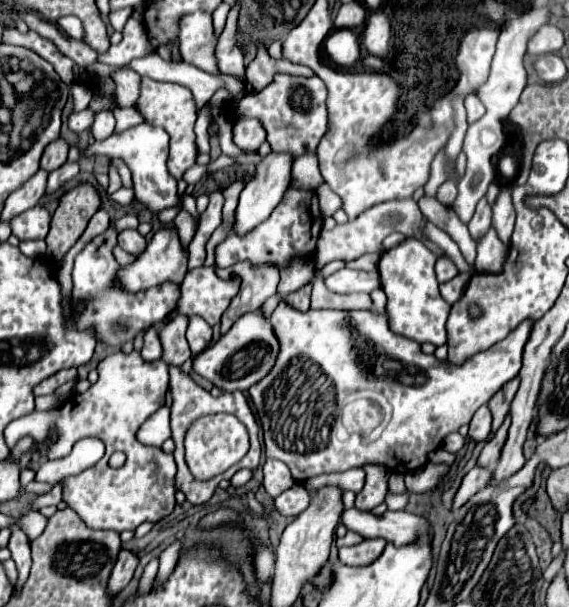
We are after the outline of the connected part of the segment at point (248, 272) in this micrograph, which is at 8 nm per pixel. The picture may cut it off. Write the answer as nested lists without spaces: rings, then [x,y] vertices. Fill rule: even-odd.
[[[238,263],[236,267],[216,268],[216,274],[221,279],[229,278],[233,272],[242,277],[242,285],[238,295],[232,299],[230,307],[222,315],[222,321],[220,321],[222,335],[234,325],[238,317],[250,311],[258,311],[262,303],[276,293],[276,285],[280,279],[278,271],[272,269],[272,265],[266,265],[260,269],[260,267],[252,267],[250,263]]]

